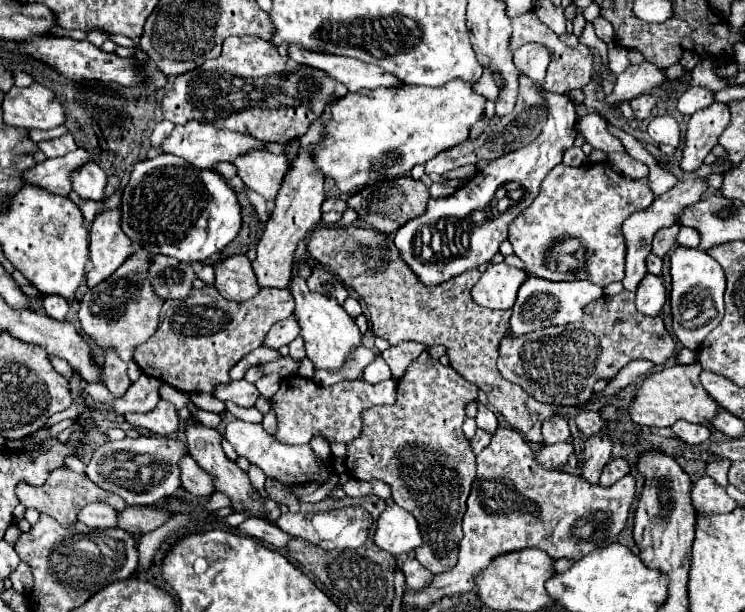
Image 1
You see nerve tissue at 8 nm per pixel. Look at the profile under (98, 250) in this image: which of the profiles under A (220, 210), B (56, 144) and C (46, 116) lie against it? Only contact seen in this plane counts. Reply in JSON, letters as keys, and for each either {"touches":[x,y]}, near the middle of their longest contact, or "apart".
{"A":{"touches":[121,227]},"B":"apart","C":"apart"}

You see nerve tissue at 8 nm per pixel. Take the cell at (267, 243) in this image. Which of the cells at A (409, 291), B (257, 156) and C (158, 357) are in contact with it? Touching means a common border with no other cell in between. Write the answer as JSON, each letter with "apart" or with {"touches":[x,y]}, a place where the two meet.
{"A":{"touches":[312,230]},"B":{"touches":[282,183]},"C":{"touches":[274,287]}}

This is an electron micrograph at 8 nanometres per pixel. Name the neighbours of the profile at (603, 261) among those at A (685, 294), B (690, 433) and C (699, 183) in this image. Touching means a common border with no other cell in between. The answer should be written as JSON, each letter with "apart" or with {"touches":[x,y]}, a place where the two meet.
{"A":"apart","B":"apart","C":{"touches":[624,238]}}

